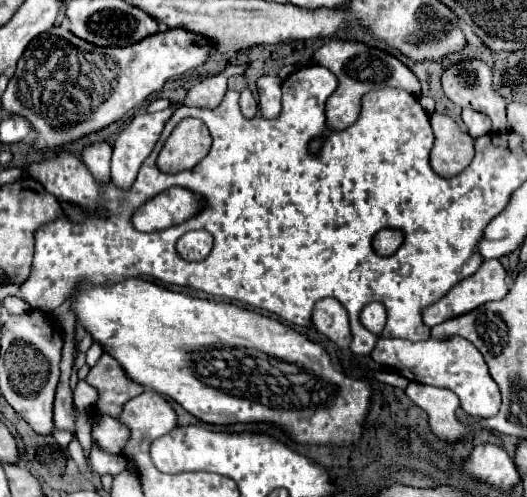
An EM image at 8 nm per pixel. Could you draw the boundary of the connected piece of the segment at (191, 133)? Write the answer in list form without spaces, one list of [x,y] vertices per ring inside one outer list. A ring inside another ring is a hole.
[[[183,119],[165,141],[157,165],[163,173],[193,169],[211,149],[211,135],[203,121]]]

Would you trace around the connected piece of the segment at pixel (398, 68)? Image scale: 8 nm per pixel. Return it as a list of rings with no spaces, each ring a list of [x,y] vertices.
[[[331,39],[329,43],[325,43],[316,51],[313,60],[317,64],[327,67],[339,79],[339,89],[337,89],[335,97],[329,97],[329,101],[327,101],[327,107],[329,107],[327,125],[331,125],[331,129],[337,129],[337,131],[355,123],[355,117],[359,115],[359,101],[361,101],[363,93],[367,93],[371,89],[399,87],[399,89],[409,91],[415,97],[419,97],[419,93],[421,93],[419,79],[413,75],[413,71],[405,63],[401,63],[397,57],[389,55],[387,51],[369,47],[359,41]]]

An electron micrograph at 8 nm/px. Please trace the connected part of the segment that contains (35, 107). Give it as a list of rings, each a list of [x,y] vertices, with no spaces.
[[[53,27],[35,37],[17,63],[1,105],[9,115],[27,119],[37,133],[33,149],[45,151],[73,143],[115,121],[159,91],[169,77],[203,65],[213,53],[213,41],[183,27],[159,31],[127,47],[99,47]]]

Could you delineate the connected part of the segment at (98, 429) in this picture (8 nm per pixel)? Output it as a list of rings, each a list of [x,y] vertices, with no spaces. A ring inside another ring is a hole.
[[[107,415],[95,417],[95,423],[93,423],[93,439],[105,451],[109,451],[113,455],[119,455],[123,451],[123,445],[127,443],[127,437],[129,437],[127,427],[117,425],[117,419],[107,417]]]

